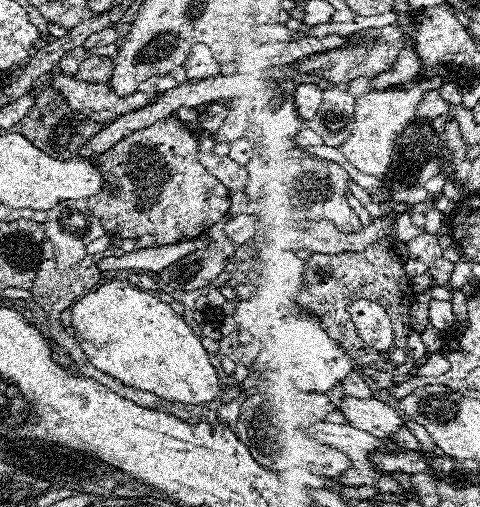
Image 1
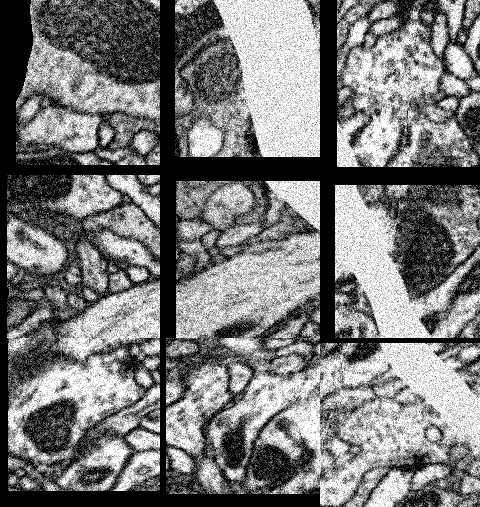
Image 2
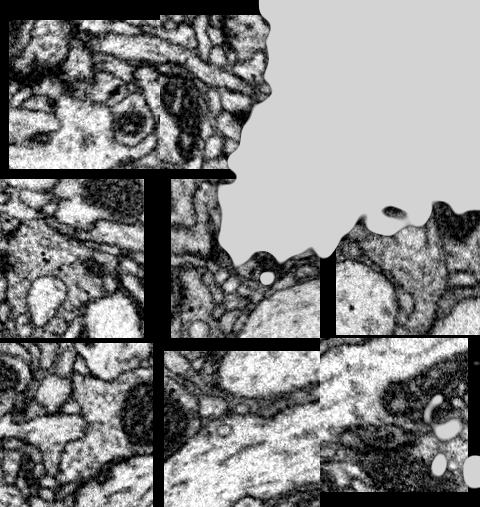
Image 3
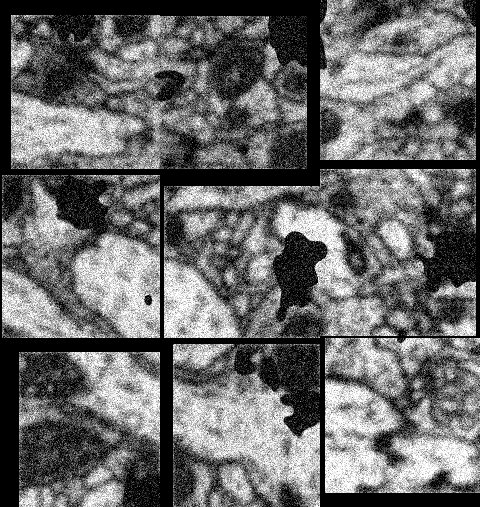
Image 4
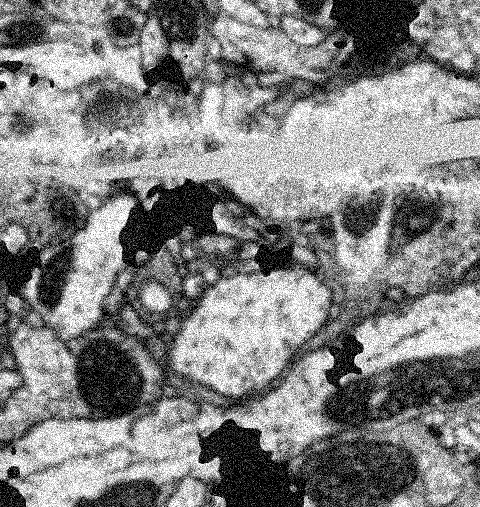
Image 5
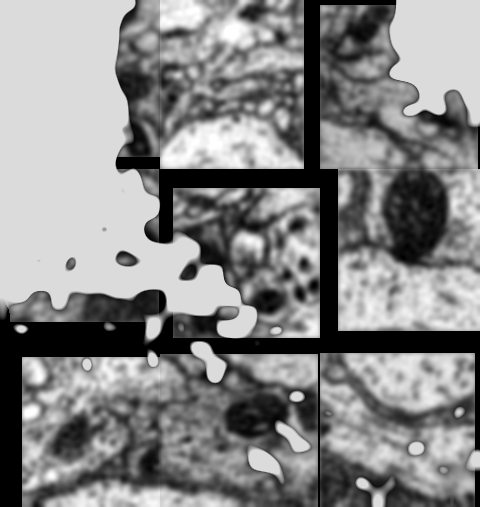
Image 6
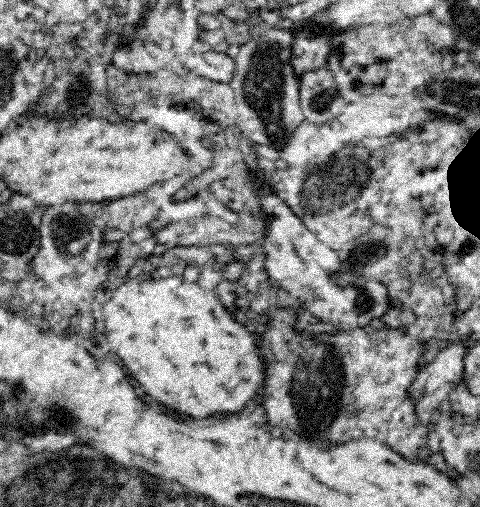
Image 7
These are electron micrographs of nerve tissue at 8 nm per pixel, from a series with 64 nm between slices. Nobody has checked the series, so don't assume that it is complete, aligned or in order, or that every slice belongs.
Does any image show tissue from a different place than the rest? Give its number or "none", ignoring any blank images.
2

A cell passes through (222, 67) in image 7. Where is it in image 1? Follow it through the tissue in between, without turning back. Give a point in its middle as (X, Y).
(202, 64)

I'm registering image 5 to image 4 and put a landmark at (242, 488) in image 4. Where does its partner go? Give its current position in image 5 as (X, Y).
(182, 500)

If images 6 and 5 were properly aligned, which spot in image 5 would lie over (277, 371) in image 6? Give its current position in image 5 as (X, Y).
(424, 112)

